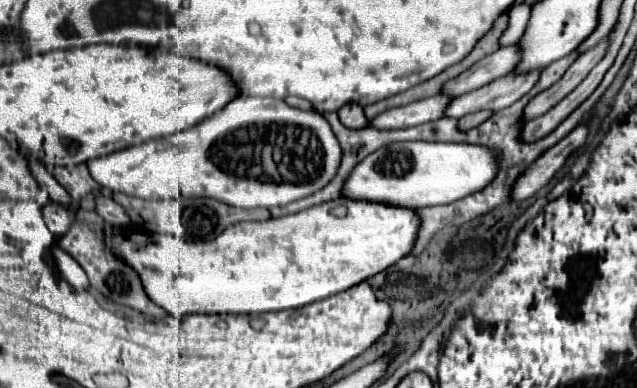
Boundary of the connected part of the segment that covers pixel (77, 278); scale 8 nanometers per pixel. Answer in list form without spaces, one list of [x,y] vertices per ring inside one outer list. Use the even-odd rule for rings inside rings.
[[[54,247],[52,253],[54,253],[56,265],[58,265],[62,277],[64,277],[70,285],[74,285],[76,289],[86,289],[86,287],[88,287],[88,279],[86,279],[86,273],[82,271],[82,267],[80,267],[66,251],[62,251],[62,249],[58,249],[58,247]]]

